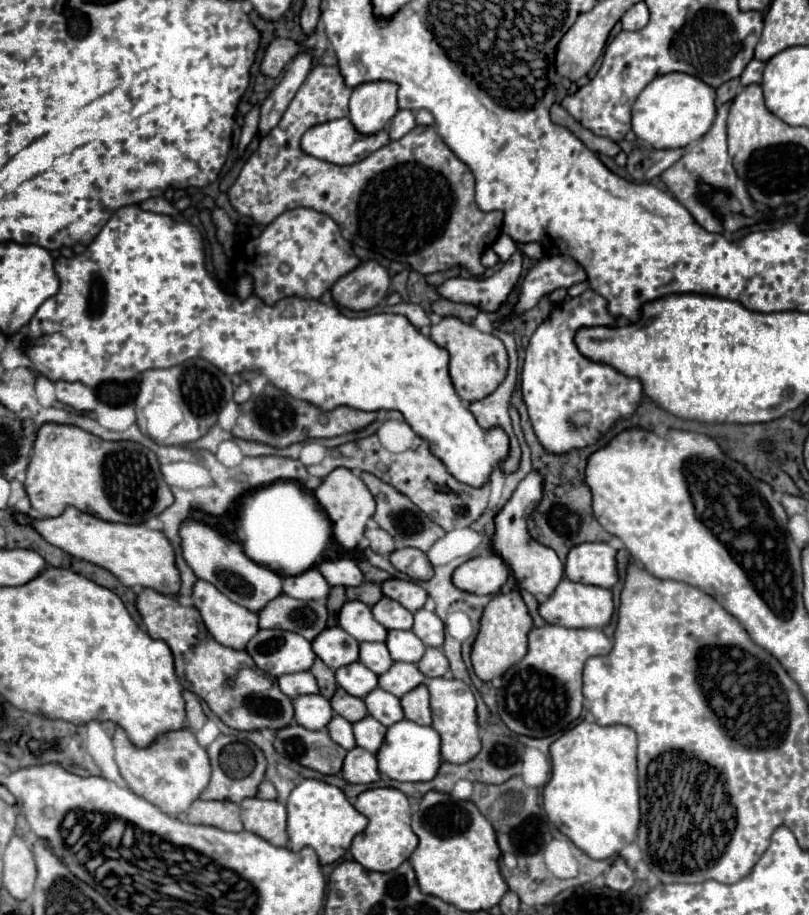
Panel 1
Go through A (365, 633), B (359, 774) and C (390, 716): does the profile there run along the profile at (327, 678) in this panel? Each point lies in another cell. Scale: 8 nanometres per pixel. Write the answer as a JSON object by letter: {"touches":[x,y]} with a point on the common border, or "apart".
{"A":"apart","B":"apart","C":"apart"}

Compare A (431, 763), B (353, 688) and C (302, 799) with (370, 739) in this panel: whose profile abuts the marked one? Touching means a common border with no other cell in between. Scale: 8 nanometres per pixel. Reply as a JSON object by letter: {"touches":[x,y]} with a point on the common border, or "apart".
{"A":{"touches":[383,741]},"B":"apart","C":"apart"}

